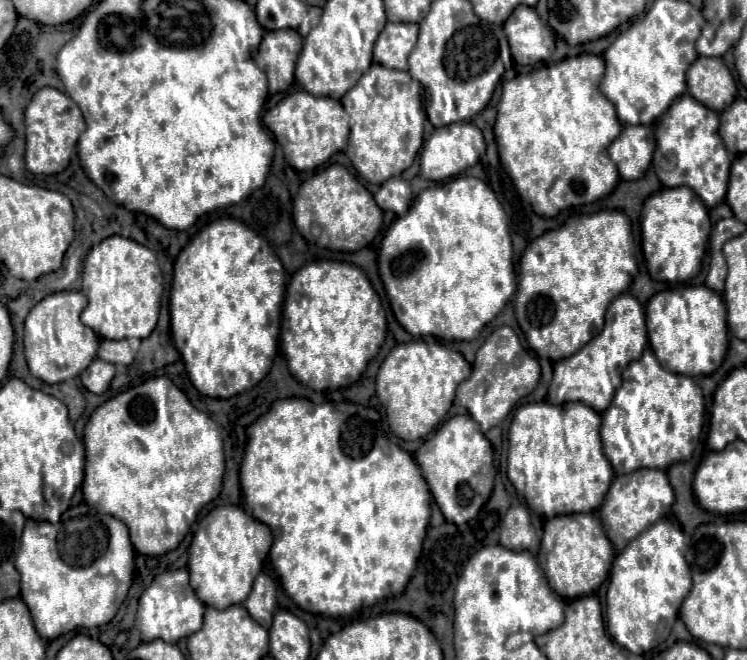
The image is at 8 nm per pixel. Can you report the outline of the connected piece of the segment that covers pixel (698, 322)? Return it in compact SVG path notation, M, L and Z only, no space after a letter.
M687 286L657 292L647 304L647 332L649 344L663 368L683 376L707 376L713 374L729 346L727 316L721 294L707 286Z

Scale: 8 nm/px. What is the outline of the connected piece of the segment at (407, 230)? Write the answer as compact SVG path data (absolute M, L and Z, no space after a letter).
M457 176L441 186L423 190L415 198L411 210L403 218L397 218L391 224L391 228L385 232L385 238L381 240L381 250L379 250L379 274L383 280L385 292L389 296L393 314L409 334L435 336L435 338L443 338L443 340L475 340L479 336L479 332L483 330L483 326L487 322L491 322L505 308L505 304L511 300L511 296L517 290L517 276L515 276L515 268L513 268L513 244L511 244L509 230L507 230L507 214L505 214L503 206L499 204L497 196L493 194L493 190L483 180L473 178L473 176Z

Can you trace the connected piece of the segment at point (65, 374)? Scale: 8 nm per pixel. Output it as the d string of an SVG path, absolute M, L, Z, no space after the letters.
M57 292L35 304L25 320L25 358L35 378L47 384L79 376L95 358L99 336L81 322L87 300L81 292Z

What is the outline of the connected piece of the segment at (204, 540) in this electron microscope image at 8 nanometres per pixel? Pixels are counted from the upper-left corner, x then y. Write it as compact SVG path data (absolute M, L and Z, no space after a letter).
M219 506L201 522L189 546L189 574L197 598L205 606L217 610L245 602L255 576L261 572L263 560L269 554L273 536L269 526L257 522L239 506Z

